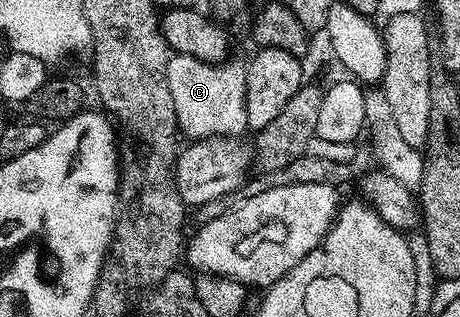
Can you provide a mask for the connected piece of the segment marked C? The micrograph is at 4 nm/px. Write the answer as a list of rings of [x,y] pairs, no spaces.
[[[170,54],[167,84],[174,102],[177,129],[186,140],[214,139],[217,135],[240,136],[246,130],[245,67],[234,61],[204,63],[191,55]]]

